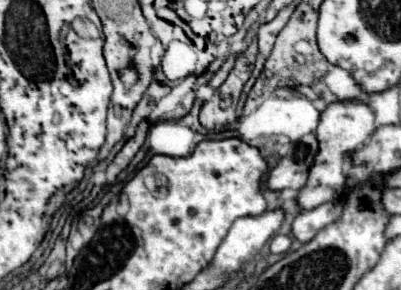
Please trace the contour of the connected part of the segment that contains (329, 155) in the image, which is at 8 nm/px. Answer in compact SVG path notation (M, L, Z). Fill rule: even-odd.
M334 101L330 103L322 115L320 115L320 125L316 129L316 137L320 141L320 151L314 159L314 165L310 167L308 183L304 189L298 191L298 203L302 209L314 209L322 203L340 199L344 195L344 171L346 171L346 161L352 151L362 147L368 137L374 131L374 111L362 103L362 101Z

